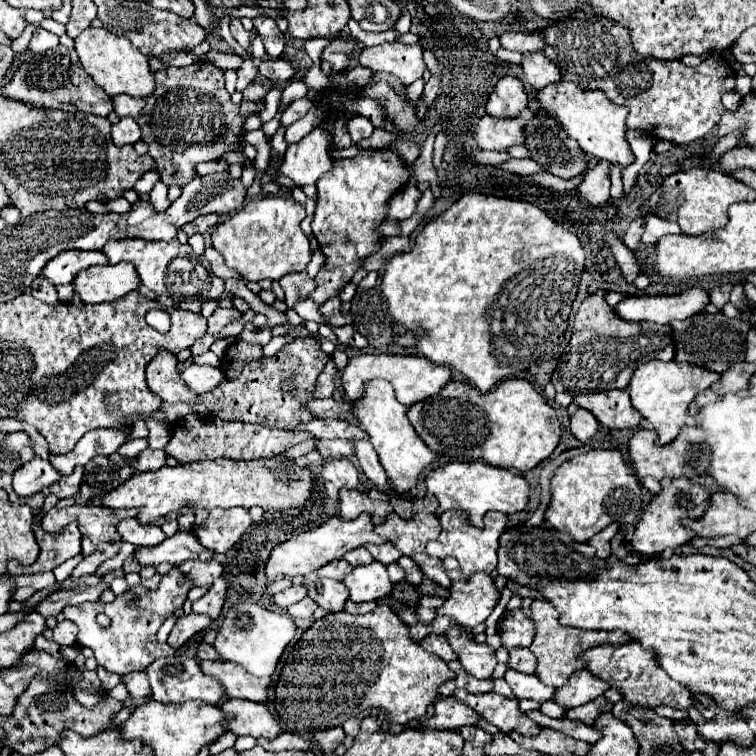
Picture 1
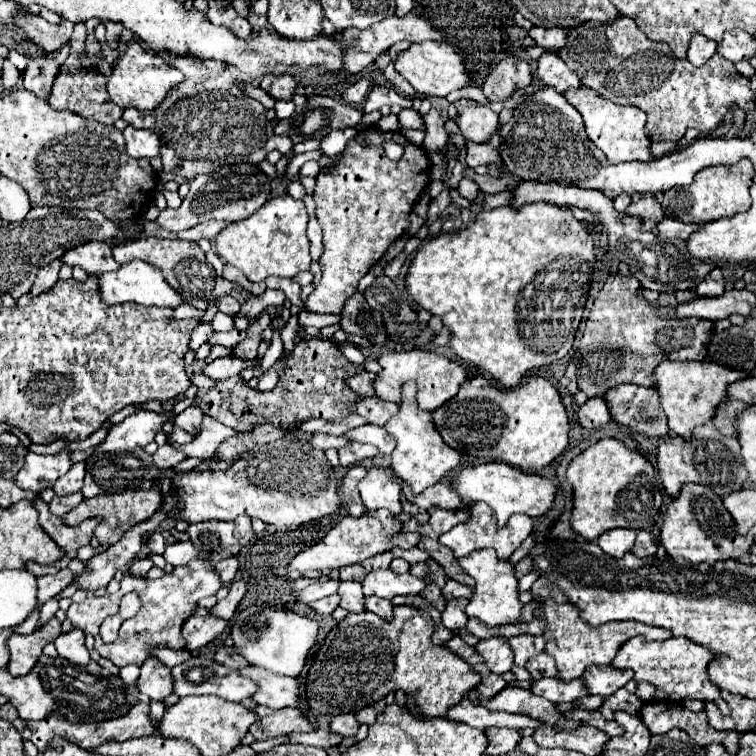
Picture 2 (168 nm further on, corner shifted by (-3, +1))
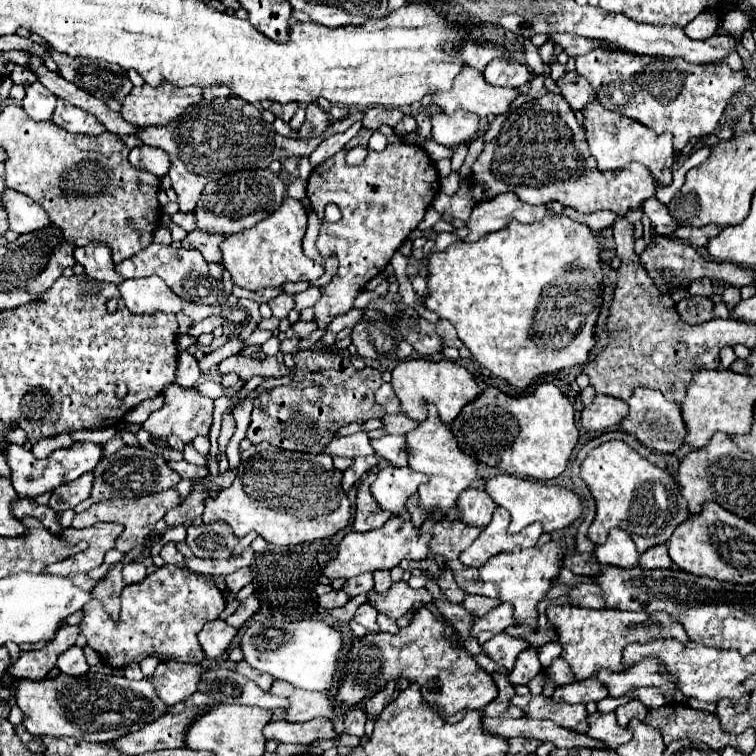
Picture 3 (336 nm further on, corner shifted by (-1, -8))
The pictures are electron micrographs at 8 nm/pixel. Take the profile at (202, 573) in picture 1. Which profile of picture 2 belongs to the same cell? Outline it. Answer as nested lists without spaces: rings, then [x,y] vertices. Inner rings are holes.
[[[226,558],[226,560],[216,562],[216,564],[214,564],[214,570],[218,572],[218,576],[220,576],[222,584],[228,584],[228,582],[232,582],[232,580],[234,580],[234,574],[236,574],[238,566],[240,566],[240,564],[238,564],[238,560],[236,560],[236,558]]]

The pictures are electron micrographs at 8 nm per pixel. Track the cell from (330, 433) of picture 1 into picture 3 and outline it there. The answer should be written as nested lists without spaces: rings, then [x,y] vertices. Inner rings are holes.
[[[386,435],[382,439],[372,439],[372,447],[376,449],[376,455],[392,465],[408,465],[408,443],[404,435]]]

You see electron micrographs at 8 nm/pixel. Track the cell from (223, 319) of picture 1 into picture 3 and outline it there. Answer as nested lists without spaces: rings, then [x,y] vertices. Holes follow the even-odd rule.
[[[292,293],[280,294],[278,297],[269,301],[268,304],[275,318],[284,319],[284,317],[290,313],[290,309],[294,307],[294,295],[292,295]],[[290,299],[292,299],[292,301],[290,301]]]

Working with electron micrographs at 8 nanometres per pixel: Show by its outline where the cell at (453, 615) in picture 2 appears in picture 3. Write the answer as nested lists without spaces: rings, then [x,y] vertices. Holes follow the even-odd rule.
[[[502,603],[500,607],[492,609],[488,615],[478,617],[478,621],[474,623],[474,629],[472,629],[472,637],[476,637],[484,645],[496,633],[502,633],[512,625],[516,625],[516,619],[512,617],[512,605]]]

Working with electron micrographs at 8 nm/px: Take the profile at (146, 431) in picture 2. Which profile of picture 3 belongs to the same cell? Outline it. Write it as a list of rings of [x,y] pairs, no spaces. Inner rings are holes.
[[[176,383],[168,385],[168,389],[164,389],[164,405],[162,409],[154,411],[148,421],[142,423],[142,429],[146,429],[152,437],[170,437],[176,435],[184,445],[192,443],[194,437],[198,435],[210,435],[210,425],[212,425],[212,411],[214,411],[214,401],[200,395],[194,387],[180,387]]]

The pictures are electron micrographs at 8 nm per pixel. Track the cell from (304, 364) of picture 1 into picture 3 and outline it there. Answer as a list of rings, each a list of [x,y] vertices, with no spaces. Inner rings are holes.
[[[296,351],[292,359],[298,363],[292,381],[260,393],[254,401],[252,423],[246,433],[252,443],[268,441],[288,451],[324,453],[342,425],[362,425],[370,417],[386,415],[382,405],[374,401],[374,393],[382,385],[378,369],[364,367],[358,371],[348,357],[334,351]]]

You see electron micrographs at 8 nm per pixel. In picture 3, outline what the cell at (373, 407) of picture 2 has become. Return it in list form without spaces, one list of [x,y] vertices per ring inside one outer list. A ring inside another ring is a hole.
[[[386,415],[384,417],[384,429],[388,433],[398,433],[398,435],[406,435],[410,431],[414,431],[420,423],[412,421],[410,417],[406,415]]]

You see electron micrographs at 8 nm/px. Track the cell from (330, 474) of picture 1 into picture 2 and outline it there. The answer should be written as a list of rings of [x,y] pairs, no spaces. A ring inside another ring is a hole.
[[[352,466],[344,478],[342,478],[342,486],[340,486],[340,500],[342,504],[346,506],[348,514],[352,516],[362,516],[366,510],[364,510],[364,504],[360,500],[360,494],[358,494],[358,480],[362,480],[366,474],[366,468],[364,466]]]

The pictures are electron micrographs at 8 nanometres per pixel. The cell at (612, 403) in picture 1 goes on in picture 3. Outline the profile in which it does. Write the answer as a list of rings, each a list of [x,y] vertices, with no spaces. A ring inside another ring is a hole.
[[[640,387],[640,389],[634,389],[634,395],[628,399],[628,405],[630,405],[630,413],[620,423],[622,431],[636,435],[642,445],[660,453],[674,453],[684,445],[686,429],[684,429],[684,419],[678,403],[666,401],[660,391]]]

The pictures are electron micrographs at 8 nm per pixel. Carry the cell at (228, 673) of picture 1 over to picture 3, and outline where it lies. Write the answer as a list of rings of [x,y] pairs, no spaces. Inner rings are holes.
[[[276,681],[270,689],[274,695],[282,695],[290,699],[290,709],[286,711],[290,721],[310,721],[314,717],[326,717],[330,721],[336,719],[336,705],[328,693],[304,691],[288,685],[284,681]]]

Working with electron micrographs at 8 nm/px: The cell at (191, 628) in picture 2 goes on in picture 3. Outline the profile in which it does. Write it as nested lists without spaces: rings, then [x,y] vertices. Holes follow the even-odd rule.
[[[214,619],[214,621],[208,621],[208,625],[204,625],[198,639],[200,639],[200,645],[202,645],[206,657],[220,657],[228,649],[228,645],[236,637],[236,633],[238,633],[238,629],[226,625],[226,621]]]

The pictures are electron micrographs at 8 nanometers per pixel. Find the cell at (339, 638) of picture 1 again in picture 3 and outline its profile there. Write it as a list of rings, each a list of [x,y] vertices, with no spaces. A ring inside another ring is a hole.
[[[422,607],[414,613],[414,619],[400,633],[368,633],[364,639],[358,639],[346,663],[344,681],[336,693],[336,701],[346,705],[358,705],[364,697],[372,697],[376,691],[386,687],[392,679],[408,679],[418,683],[422,697],[438,709],[438,713],[448,723],[460,721],[470,709],[484,709],[490,701],[498,697],[498,687],[490,673],[484,673],[460,643],[452,645],[450,637],[454,627],[448,621],[436,619],[436,615]]]

